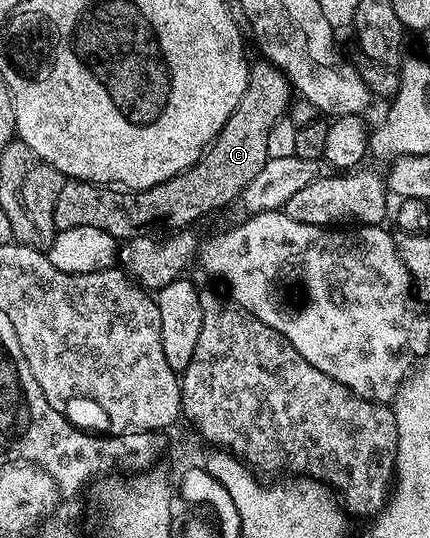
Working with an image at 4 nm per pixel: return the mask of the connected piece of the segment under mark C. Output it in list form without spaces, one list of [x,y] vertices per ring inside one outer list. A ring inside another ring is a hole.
[[[264,59],[250,64],[247,91],[243,91],[241,106],[217,132],[212,145],[201,154],[190,169],[167,179],[150,189],[118,191],[95,181],[66,180],[59,199],[55,199],[55,227],[58,231],[71,227],[99,227],[118,239],[132,239],[148,230],[152,221],[162,221],[173,231],[193,227],[200,217],[235,202],[244,189],[263,170],[269,160],[267,139],[278,120],[289,112],[295,90],[280,69]]]

